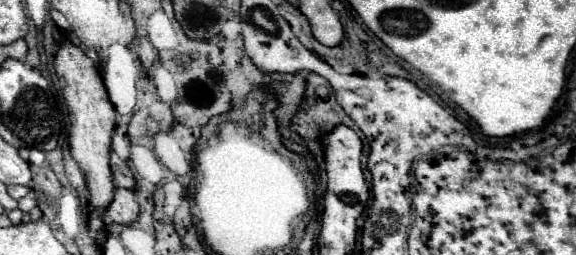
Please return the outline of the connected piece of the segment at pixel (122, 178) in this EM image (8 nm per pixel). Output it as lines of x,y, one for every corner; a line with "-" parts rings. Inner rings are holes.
111,152
111,172
113,172
117,188
129,188
129,190
133,190
135,180
133,180
133,174
129,170
129,164
125,160
121,160
115,152

